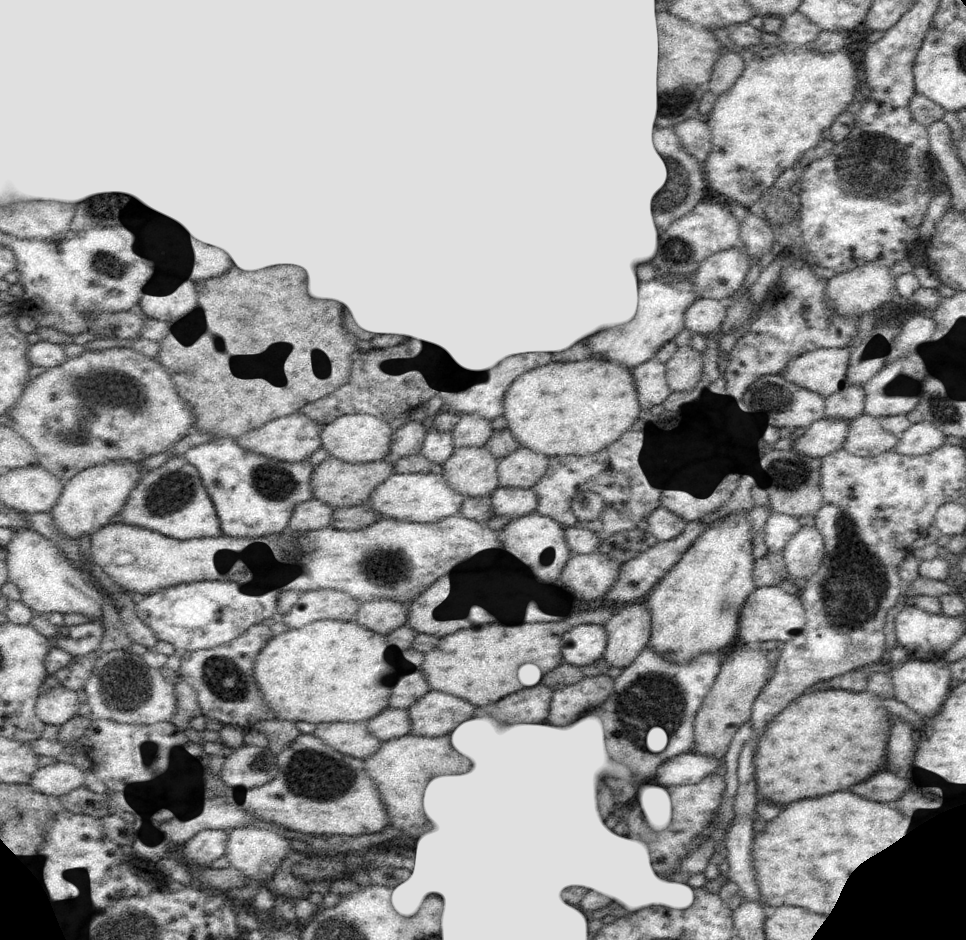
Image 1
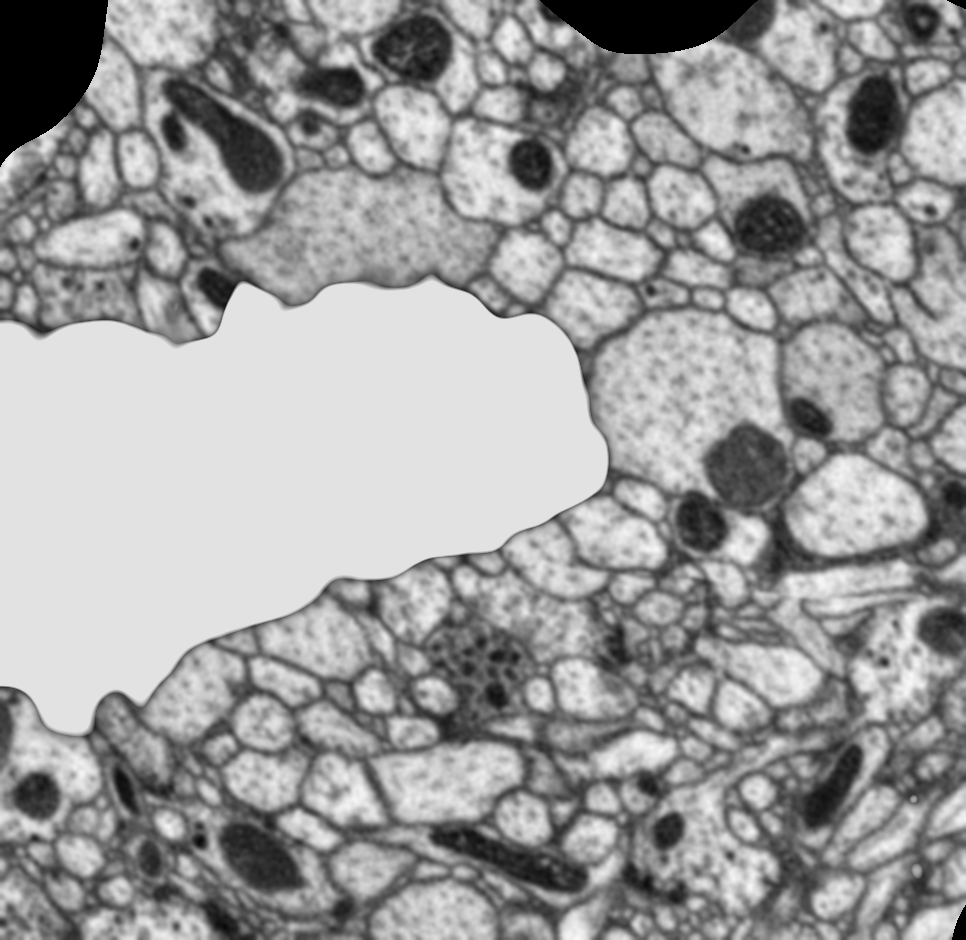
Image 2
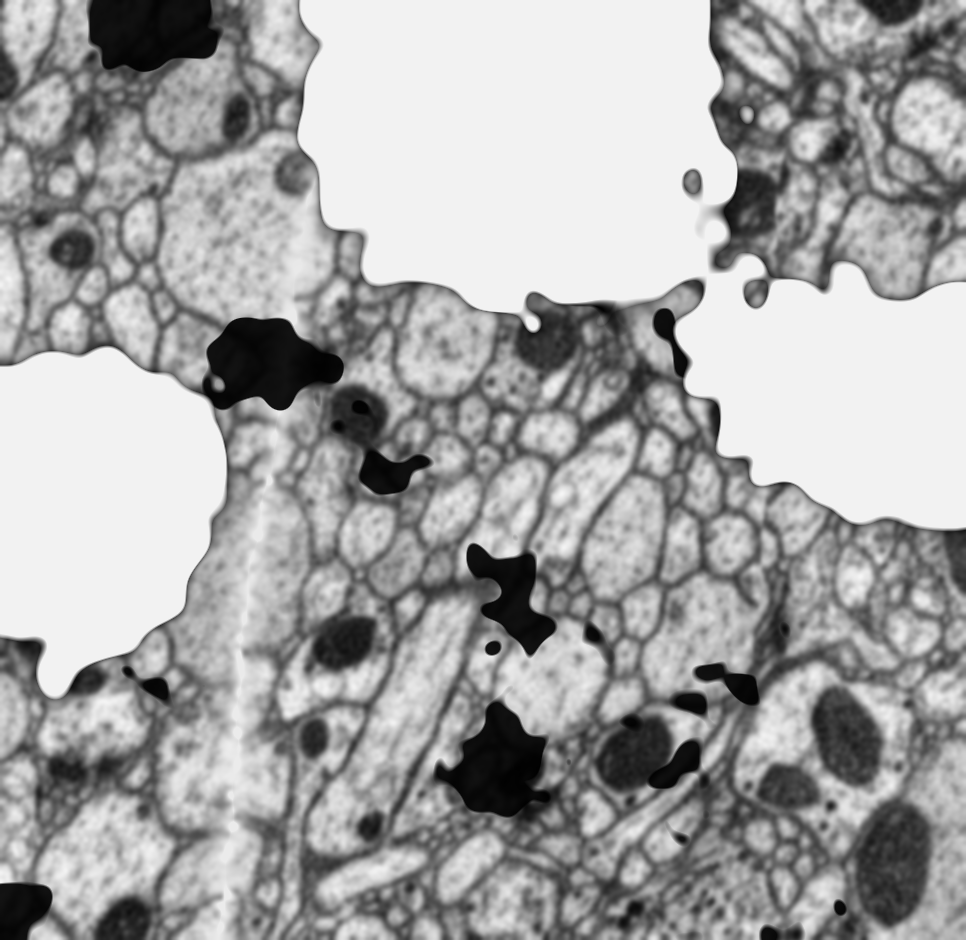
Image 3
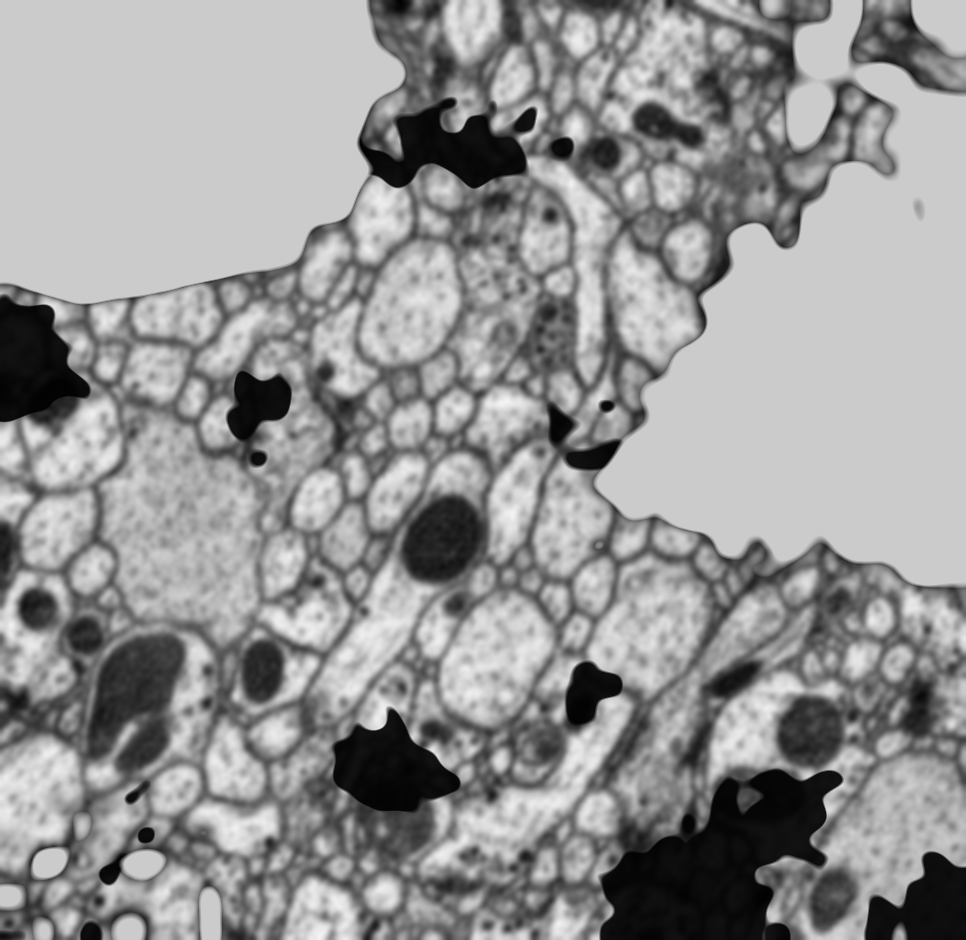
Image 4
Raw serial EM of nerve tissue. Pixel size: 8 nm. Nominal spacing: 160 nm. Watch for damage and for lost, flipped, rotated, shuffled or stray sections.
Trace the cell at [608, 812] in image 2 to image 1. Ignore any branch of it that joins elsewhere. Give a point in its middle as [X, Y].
[779, 527]

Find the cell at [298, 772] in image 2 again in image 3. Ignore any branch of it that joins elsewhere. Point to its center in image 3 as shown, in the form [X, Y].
[799, 512]

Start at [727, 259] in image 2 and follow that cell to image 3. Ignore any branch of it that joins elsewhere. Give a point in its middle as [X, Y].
[93, 287]

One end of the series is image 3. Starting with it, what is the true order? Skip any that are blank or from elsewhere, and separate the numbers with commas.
3, 1, 4, 2

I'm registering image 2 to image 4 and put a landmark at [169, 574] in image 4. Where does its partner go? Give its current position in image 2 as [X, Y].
[342, 225]

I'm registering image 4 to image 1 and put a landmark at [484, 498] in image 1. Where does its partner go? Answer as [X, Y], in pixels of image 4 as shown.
[438, 415]

